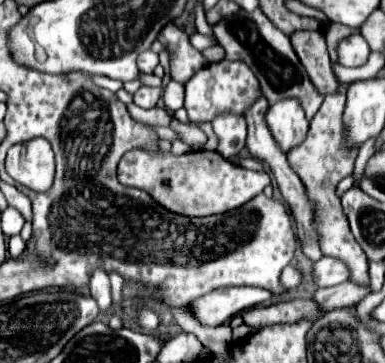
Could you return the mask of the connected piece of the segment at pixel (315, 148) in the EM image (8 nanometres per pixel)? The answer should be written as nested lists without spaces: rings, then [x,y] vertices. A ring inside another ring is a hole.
[[[319,110],[311,120],[307,140],[301,146],[293,148],[287,154],[287,158],[289,158],[291,168],[303,180],[305,192],[307,192],[311,204],[313,204],[315,232],[319,236],[319,248],[321,248],[323,256],[343,260],[347,264],[349,272],[351,272],[351,278],[349,278],[351,282],[369,284],[367,256],[361,250],[361,246],[357,244],[357,240],[351,236],[347,216],[345,216],[343,206],[341,206],[341,198],[335,194],[335,188],[337,188],[339,180],[353,172],[353,162],[355,162],[355,156],[357,156],[357,154],[345,152],[345,148],[339,142],[343,138],[343,120],[341,118],[343,118],[343,110]]]

